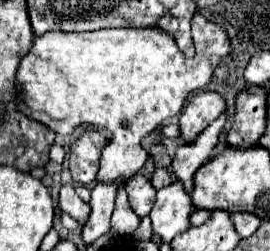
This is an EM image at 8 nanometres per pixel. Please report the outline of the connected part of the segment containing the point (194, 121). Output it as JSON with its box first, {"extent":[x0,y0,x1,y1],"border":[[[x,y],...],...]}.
{"extent":[179,91,225,143],"border":[[[205,91],[205,93],[195,95],[185,107],[185,111],[179,115],[181,139],[185,143],[191,143],[191,139],[195,139],[223,111],[225,111],[223,95],[215,91]]]}

